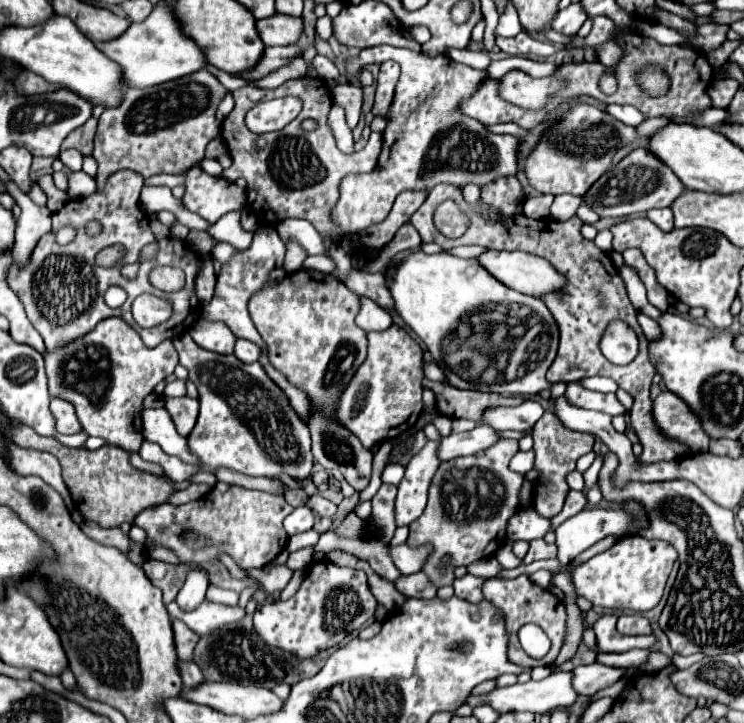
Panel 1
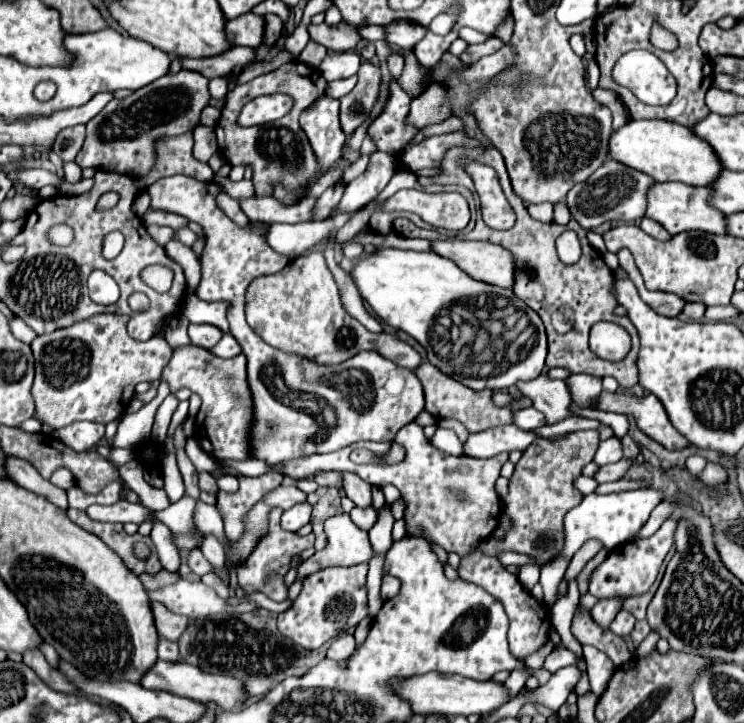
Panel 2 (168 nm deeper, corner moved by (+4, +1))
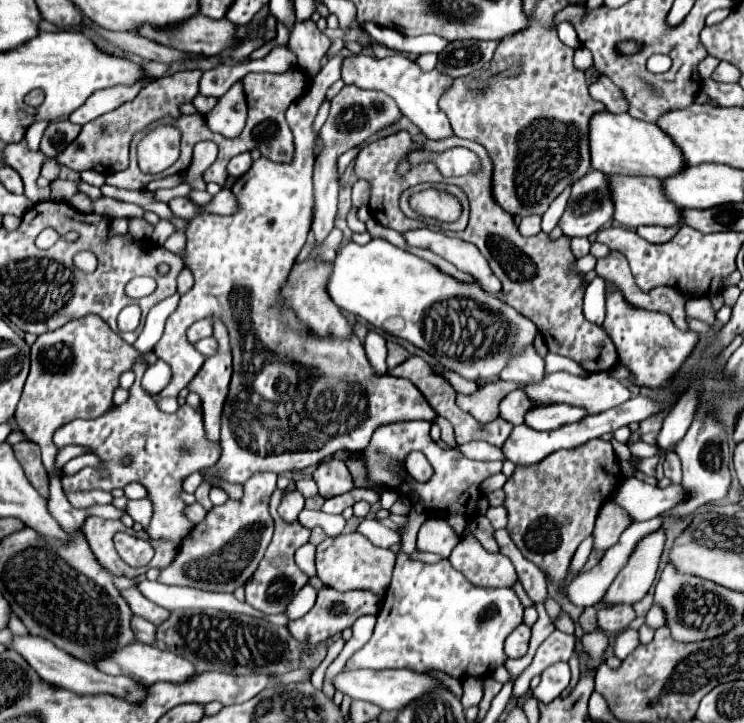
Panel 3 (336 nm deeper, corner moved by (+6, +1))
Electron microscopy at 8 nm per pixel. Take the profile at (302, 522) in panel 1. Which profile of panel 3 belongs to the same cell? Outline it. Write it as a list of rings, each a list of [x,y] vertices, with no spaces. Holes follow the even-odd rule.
[[[286,490],[280,506],[278,506],[278,514],[288,520],[288,522],[294,522],[300,514],[300,510],[304,508],[304,496],[300,490]]]

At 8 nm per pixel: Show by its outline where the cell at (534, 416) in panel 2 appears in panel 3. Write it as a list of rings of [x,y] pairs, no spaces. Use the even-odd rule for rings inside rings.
[[[550,404],[544,408],[532,408],[526,414],[526,424],[534,430],[556,430],[564,424],[580,422],[588,416],[588,410],[582,406],[570,406],[570,404]]]

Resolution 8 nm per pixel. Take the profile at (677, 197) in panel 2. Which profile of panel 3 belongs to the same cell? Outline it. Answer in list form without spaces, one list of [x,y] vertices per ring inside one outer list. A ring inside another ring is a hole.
[[[608,176],[610,200],[614,204],[614,220],[626,228],[638,226],[672,226],[680,224],[680,208],[676,204],[668,204],[664,196],[660,196],[660,180],[658,178],[634,178],[634,176]]]

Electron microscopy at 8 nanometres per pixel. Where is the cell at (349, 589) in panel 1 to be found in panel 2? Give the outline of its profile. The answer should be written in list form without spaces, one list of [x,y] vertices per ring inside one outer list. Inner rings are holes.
[[[356,564],[350,568],[326,568],[310,574],[302,582],[302,590],[292,606],[278,614],[280,634],[306,650],[314,650],[342,634],[354,610],[362,610],[362,618],[366,618],[366,572],[368,564]]]

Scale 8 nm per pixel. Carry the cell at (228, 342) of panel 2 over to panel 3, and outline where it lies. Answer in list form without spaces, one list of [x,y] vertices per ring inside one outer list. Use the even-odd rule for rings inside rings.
[[[202,338],[202,340],[198,340],[198,342],[194,344],[194,348],[208,358],[208,356],[212,356],[212,352],[216,352],[216,340],[212,340],[212,338]]]

